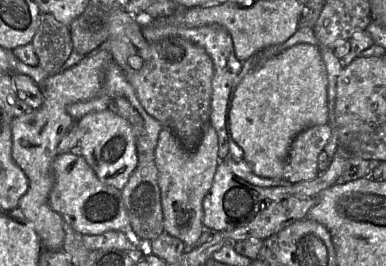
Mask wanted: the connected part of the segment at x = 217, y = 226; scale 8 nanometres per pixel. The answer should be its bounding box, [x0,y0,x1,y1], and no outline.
[203,146,352,231]

